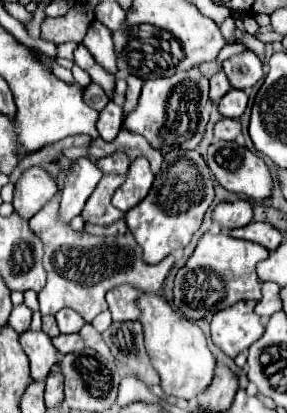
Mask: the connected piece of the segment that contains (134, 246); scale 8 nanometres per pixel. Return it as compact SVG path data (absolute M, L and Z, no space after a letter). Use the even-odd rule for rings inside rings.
M55 194L31 220L29 226L39 234L45 244L43 266L47 270L47 286L39 292L41 314L57 314L59 308L77 310L85 322L91 322L99 312L107 310L105 294L121 284L133 284L143 292L157 292L173 266L173 256L167 256L159 264L147 264L143 250L127 230L121 236L91 236L87 232L73 230L59 218L59 196Z

